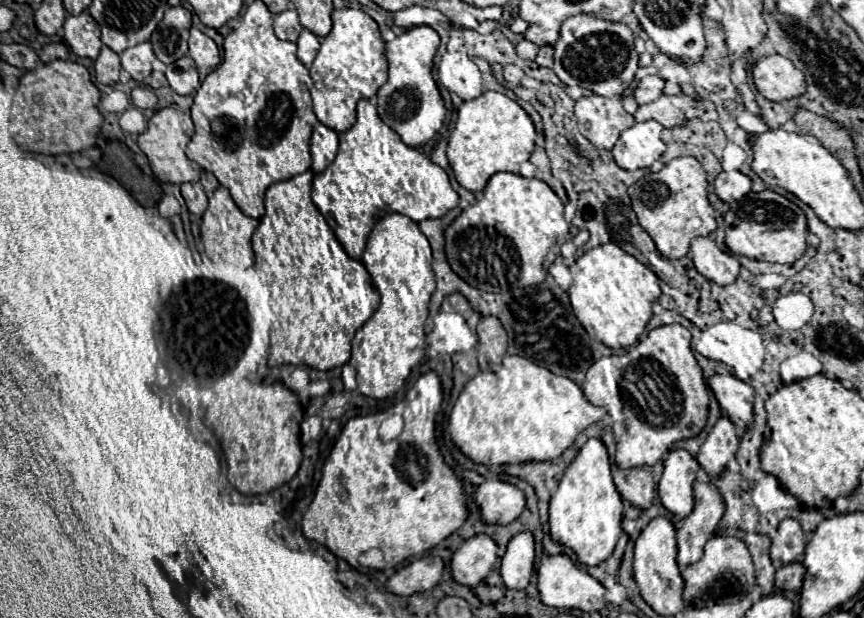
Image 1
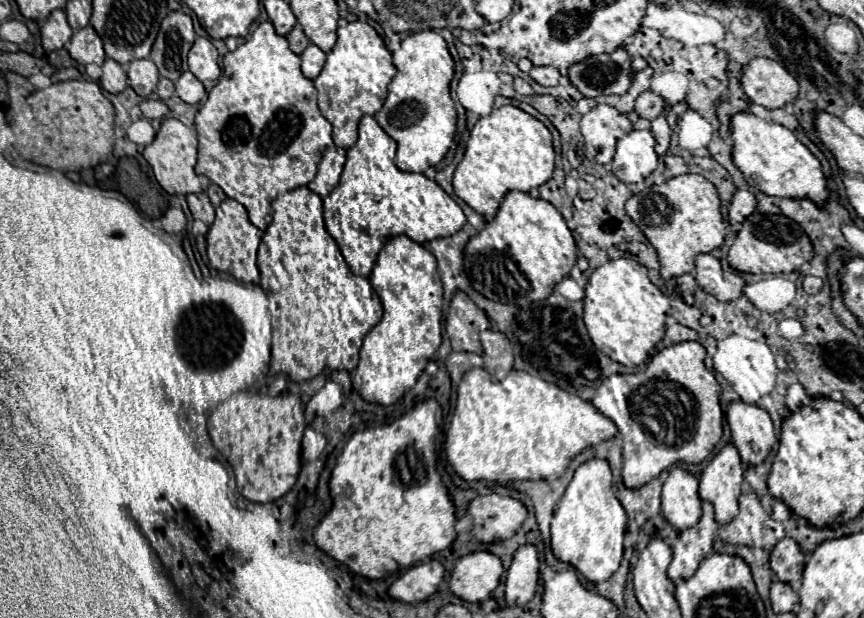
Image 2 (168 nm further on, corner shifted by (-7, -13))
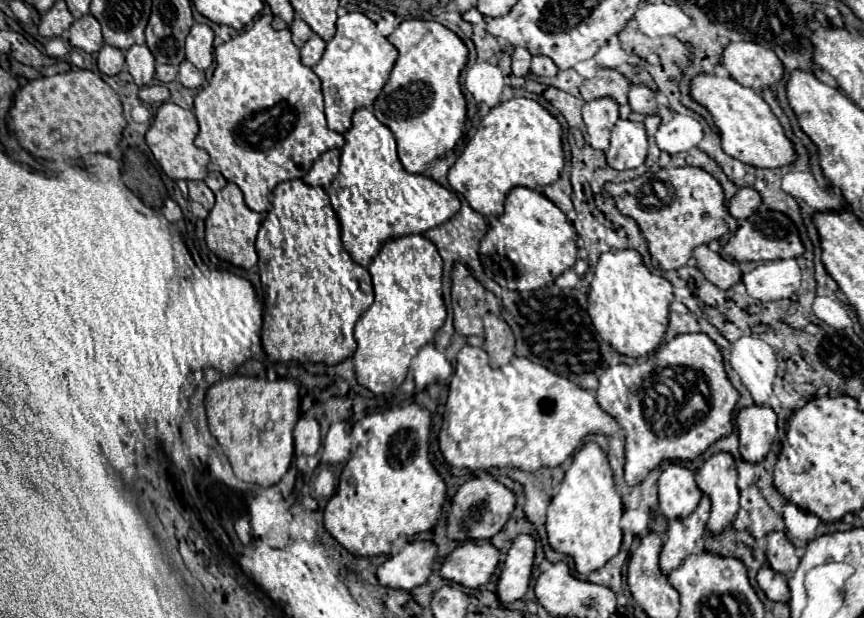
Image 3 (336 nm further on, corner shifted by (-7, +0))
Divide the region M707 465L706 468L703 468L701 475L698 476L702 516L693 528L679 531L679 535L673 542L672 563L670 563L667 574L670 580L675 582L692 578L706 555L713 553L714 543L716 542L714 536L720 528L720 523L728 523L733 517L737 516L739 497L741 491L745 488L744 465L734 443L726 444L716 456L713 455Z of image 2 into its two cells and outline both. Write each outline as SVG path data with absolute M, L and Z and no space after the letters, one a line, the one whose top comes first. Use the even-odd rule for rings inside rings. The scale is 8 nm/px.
M731 442L713 455L707 465L698 476L699 497L712 503L716 521L728 523L737 516L739 497L745 488L742 459Z
M701 501L702 516L693 528L679 531L673 544L672 563L668 568L670 580L675 582L689 580L696 574L706 555L714 551L714 536L720 528L716 521L711 502Z

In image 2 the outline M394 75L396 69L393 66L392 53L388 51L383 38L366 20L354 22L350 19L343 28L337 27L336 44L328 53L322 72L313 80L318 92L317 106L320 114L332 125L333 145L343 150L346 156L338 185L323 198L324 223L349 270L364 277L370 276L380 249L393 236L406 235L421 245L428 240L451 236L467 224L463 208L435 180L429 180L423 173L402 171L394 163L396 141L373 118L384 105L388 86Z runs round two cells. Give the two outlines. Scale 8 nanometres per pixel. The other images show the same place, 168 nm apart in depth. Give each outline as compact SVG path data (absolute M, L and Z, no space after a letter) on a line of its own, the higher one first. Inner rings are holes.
M350 19L343 28L337 27L336 44L328 53L322 72L313 80L320 114L332 125L333 145L344 152L356 144L360 120L382 109L394 75L392 53L366 20L354 22Z
M373 115L363 116L359 122L358 141L344 151L346 162L339 183L323 198L326 230L334 238L349 270L358 276L370 276L380 249L393 236L406 235L421 245L428 240L451 236L467 224L463 208L435 180L429 180L423 173L402 171L396 166L396 152L396 141L382 130Z

